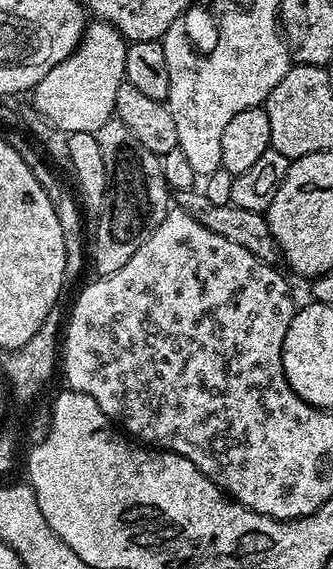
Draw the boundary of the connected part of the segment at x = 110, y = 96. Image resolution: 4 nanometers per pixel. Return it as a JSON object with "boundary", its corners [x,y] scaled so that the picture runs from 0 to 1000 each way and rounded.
{"boundary":[[[306,35],[261,40],[234,86],[192,109],[156,116],[96,156],[102,190],[186,236],[279,232],[285,236],[342,204],[348,158],[378,137],[372,109],[384,74],[330,42]]]}

